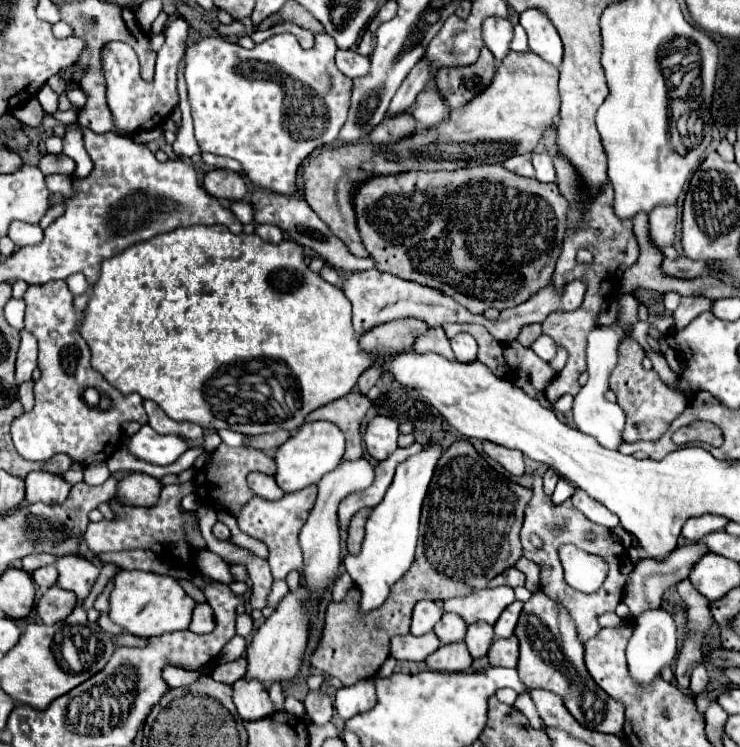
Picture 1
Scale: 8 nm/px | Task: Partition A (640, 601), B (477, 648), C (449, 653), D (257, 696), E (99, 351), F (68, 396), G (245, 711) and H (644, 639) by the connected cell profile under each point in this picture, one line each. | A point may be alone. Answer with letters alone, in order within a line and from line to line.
A
B
C
D G
E
F
H

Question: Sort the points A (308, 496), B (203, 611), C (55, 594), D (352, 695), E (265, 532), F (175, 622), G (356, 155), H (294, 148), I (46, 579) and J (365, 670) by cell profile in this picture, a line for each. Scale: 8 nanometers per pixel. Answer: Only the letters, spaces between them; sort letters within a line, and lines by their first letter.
A E
B
C
D
F
G
H
I
J

